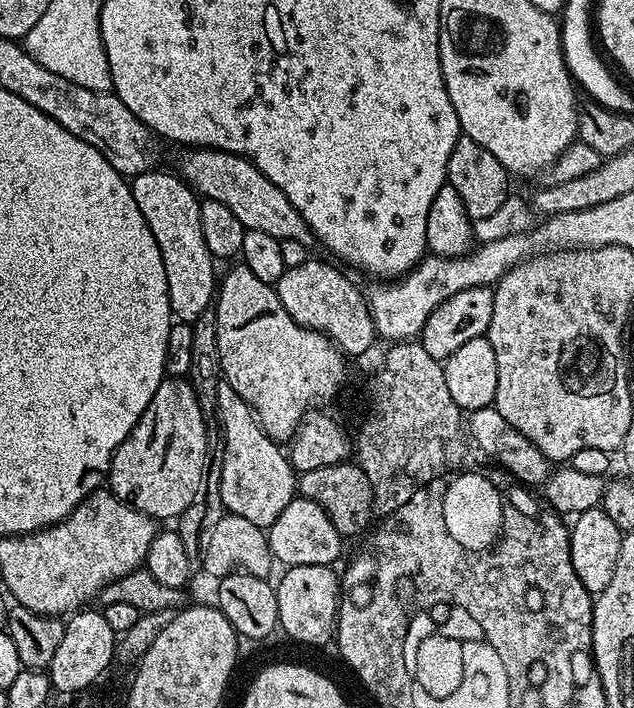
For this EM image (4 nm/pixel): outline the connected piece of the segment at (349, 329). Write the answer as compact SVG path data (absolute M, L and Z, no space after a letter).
M310 258L306 262L302 262L302 266L285 268L282 278L278 278L274 287L282 306L286 306L286 314L290 314L290 318L294 318L294 322L298 322L303 328L321 332L344 353L345 357L353 358L352 356L360 356L363 352L370 351L372 343L377 343L374 318L368 309L365 293L362 290L360 292L355 282L346 273L339 272L335 268L335 266L337 267L335 263L332 264L327 264L324 260Z

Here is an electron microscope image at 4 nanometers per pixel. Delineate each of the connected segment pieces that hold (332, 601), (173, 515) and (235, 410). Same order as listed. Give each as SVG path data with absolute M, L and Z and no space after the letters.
M294 566L285 571L280 581L275 581L279 627L292 640L300 644L324 644L336 635L336 617L340 612L341 577L335 567Z
M165 378L154 390L150 406L142 410L132 433L112 455L107 487L113 496L153 520L175 521L194 502L194 493L204 477L210 459L208 436L210 429L204 424L191 383L184 378Z
M223 382L218 386L218 414L222 418L219 431L224 435L224 456L219 457L224 507L231 515L246 518L246 522L267 530L297 495L297 473L285 449L269 438L252 408L236 393L234 386Z

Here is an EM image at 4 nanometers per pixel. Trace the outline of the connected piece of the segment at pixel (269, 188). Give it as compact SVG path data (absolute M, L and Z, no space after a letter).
M189 147L180 156L180 168L178 172L183 179L192 185L193 189L203 199L222 202L222 206L228 207L234 218L242 222L245 230L263 230L265 234L270 234L274 238L281 240L293 240L311 245L314 237L310 226L294 210L290 198L252 165L247 156L240 155L239 152L223 152L217 148Z

